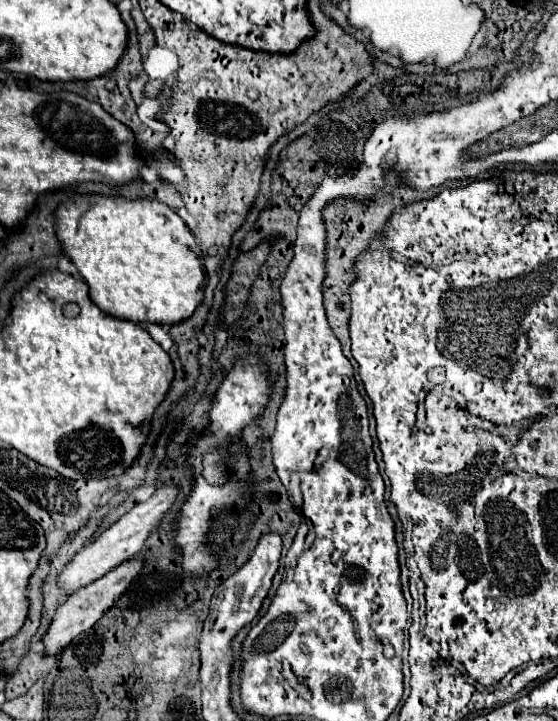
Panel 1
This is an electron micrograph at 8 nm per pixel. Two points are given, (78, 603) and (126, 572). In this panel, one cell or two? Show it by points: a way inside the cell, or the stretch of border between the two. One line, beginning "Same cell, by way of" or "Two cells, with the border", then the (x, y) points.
Same cell, by way of (101, 586)

